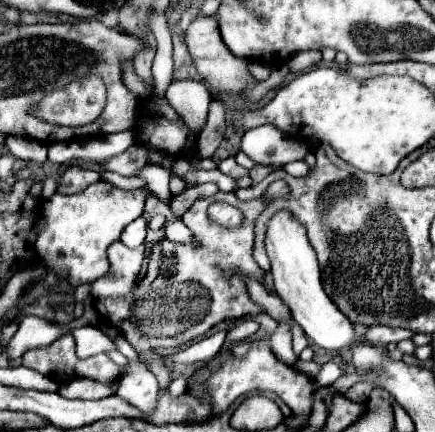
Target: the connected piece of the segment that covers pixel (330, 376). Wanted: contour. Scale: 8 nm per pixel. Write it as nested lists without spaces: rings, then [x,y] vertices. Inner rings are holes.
[[[328,361],[328,363],[324,363],[324,365],[320,367],[320,371],[316,373],[314,381],[320,383],[320,387],[330,387],[338,377],[340,377],[340,367],[338,367],[336,363]]]

